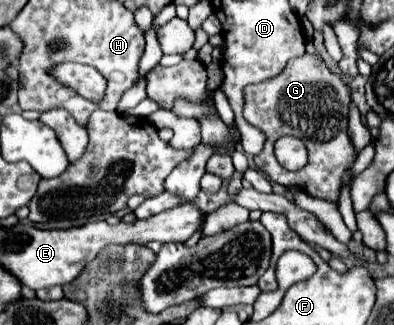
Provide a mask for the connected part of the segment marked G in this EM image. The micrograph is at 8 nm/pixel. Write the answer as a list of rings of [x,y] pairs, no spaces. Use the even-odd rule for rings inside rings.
[[[305,54],[301,58],[293,58],[279,76],[259,84],[249,84],[247,88],[243,88],[243,94],[245,120],[261,128],[267,136],[265,148],[255,156],[257,168],[277,184],[283,184],[287,188],[299,186],[309,196],[337,202],[343,172],[353,166],[357,156],[355,146],[347,136],[347,106],[351,102],[351,96],[349,86],[343,82],[343,78],[333,74],[319,56]],[[281,136],[295,136],[303,140],[309,152],[307,166],[291,172],[277,162],[273,144]]]

